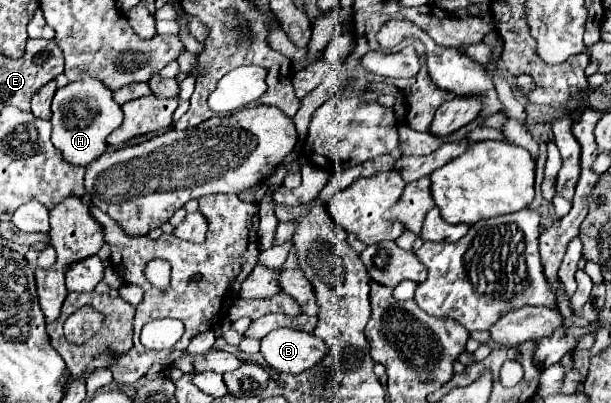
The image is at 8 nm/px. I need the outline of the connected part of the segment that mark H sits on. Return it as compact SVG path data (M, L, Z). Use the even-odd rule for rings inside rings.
M85 78L79 82L71 82L65 88L59 88L53 98L53 134L51 142L61 152L63 160L67 160L73 166L87 166L95 158L99 158L107 150L105 138L121 126L123 112L121 106L113 100L113 92L105 88L103 82L97 78ZM71 104L83 104L89 112L85 118L81 118L79 112L71 112Z

